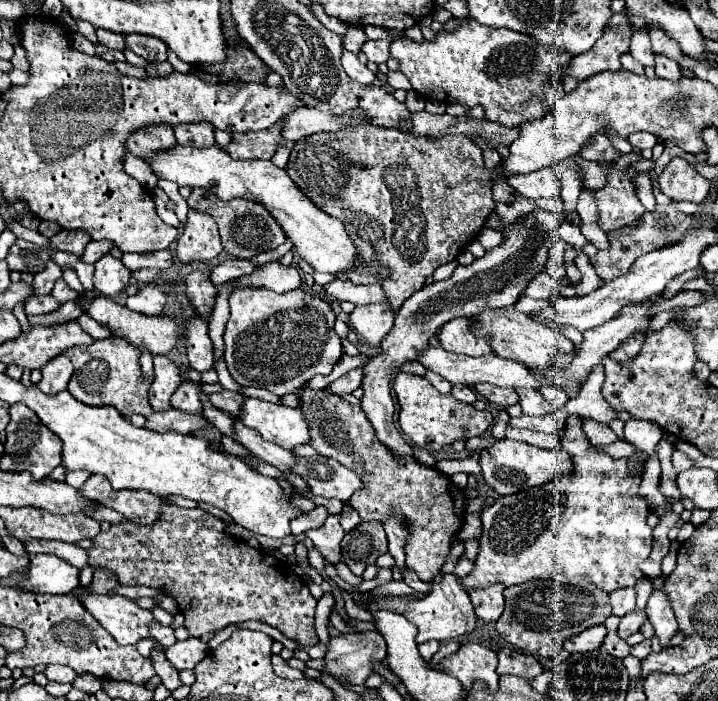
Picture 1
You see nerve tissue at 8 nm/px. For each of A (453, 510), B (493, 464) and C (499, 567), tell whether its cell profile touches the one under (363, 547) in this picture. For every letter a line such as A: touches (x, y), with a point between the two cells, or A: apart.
A: touches (374, 520)
B: apart
C: apart

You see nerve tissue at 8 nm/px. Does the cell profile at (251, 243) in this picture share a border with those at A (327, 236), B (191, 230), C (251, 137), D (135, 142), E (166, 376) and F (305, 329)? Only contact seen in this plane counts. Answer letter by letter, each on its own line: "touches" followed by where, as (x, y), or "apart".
A: touches (245, 199)
B: touches (214, 222)
C: apart
D: apart
E: apart
F: apart

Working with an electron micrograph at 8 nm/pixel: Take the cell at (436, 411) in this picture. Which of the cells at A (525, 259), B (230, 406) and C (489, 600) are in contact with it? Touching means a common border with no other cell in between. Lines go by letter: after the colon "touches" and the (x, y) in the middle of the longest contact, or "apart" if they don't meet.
A: touches (405, 437)
B: apart
C: apart

